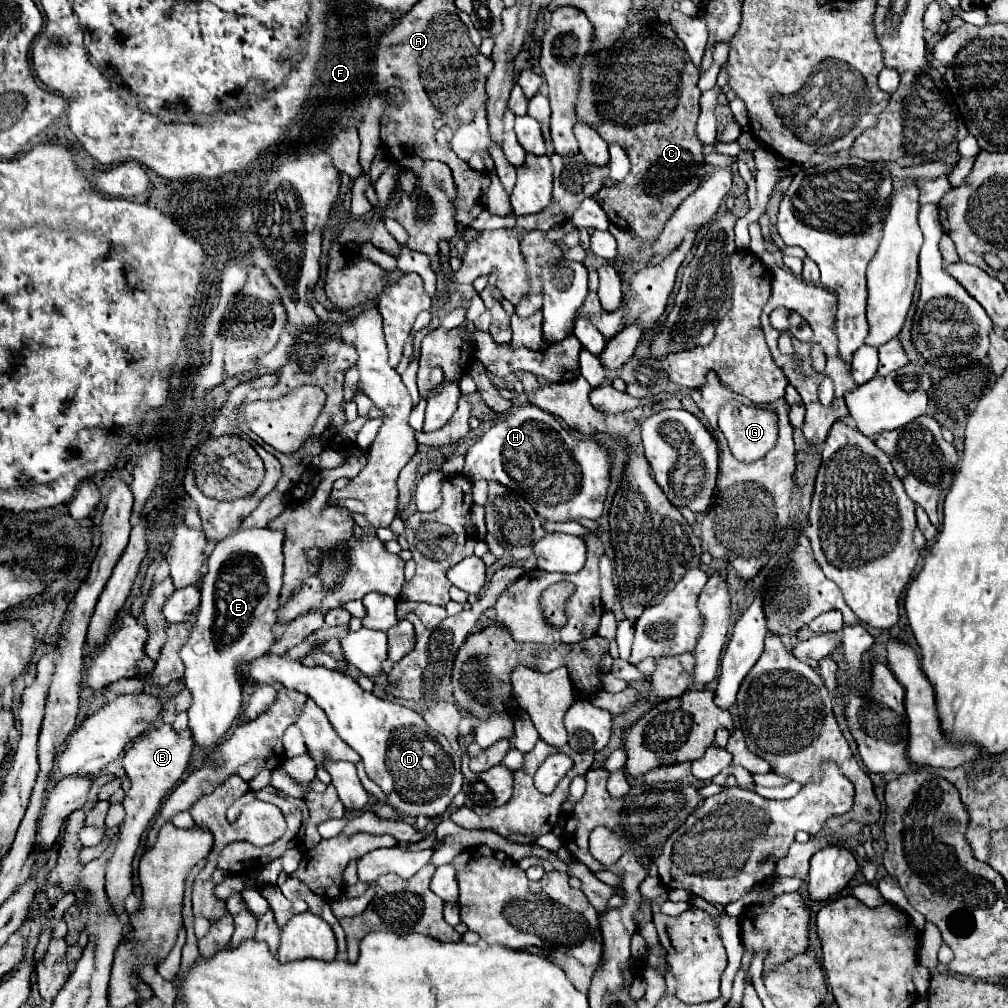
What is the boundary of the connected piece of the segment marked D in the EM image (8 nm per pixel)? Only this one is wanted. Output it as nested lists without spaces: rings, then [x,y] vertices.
[[[264,655],[244,665],[244,673],[248,681],[278,681],[314,699],[326,711],[338,737],[362,757],[368,777],[386,793],[388,803],[400,817],[440,817],[450,807],[454,795],[462,791],[460,755],[448,745],[446,737],[432,731],[416,711],[364,691],[346,673],[326,667],[304,667],[300,659],[288,655]]]

